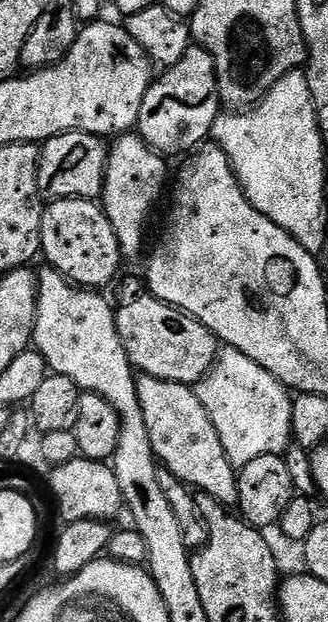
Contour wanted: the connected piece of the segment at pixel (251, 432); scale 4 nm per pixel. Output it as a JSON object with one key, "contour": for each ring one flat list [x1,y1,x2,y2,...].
{"contour":[[224,346,213,360,209,373,194,384,221,445,225,445,225,457,237,469,249,461,257,461,262,455,283,455,292,442,291,404,292,392,269,369,261,369,253,357,245,357,237,349]]}

